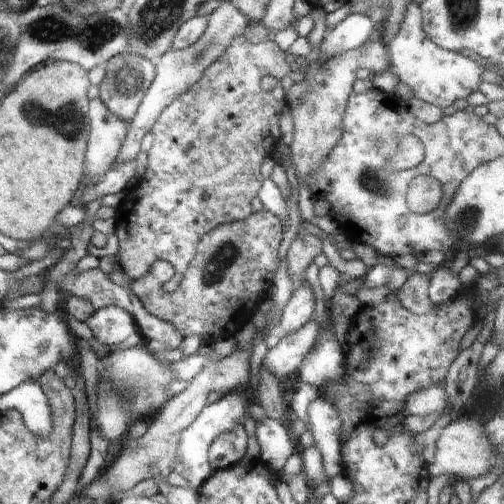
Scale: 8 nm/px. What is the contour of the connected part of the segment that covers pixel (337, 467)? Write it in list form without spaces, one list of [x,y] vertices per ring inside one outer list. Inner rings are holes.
[[[319,396],[308,406],[308,426],[314,438],[314,446],[320,450],[326,474],[325,485],[338,474],[342,473],[342,454],[340,454],[340,432],[342,432],[342,418],[338,408],[322,400]]]

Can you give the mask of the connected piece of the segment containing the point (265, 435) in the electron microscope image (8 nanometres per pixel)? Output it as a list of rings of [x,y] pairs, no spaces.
[[[264,418],[256,425],[256,439],[260,446],[260,458],[274,473],[279,473],[292,453],[299,448],[288,430],[288,423]]]

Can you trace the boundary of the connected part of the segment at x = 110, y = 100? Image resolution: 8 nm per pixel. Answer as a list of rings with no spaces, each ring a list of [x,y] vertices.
[[[116,54],[108,60],[100,98],[120,120],[130,122],[155,75],[155,65],[134,54]]]

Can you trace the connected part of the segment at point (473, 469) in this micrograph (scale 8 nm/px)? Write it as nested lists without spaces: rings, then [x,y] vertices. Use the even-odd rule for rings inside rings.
[[[460,415],[440,430],[436,441],[435,459],[429,465],[429,473],[431,476],[442,474],[453,479],[472,480],[491,472],[497,465],[496,462],[498,462],[498,452],[490,442],[490,438],[485,435],[484,424],[466,418],[466,415]]]

